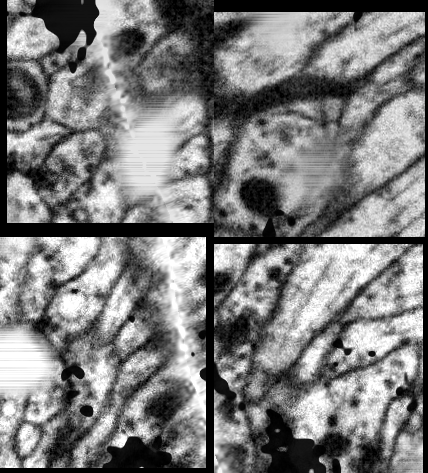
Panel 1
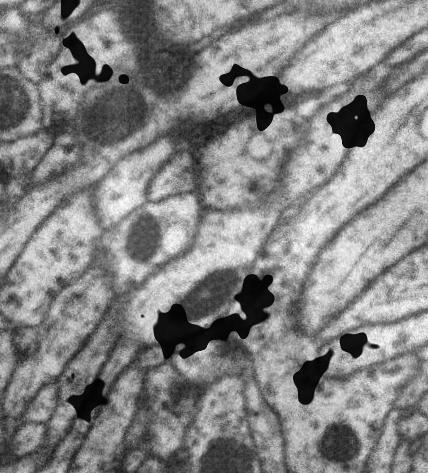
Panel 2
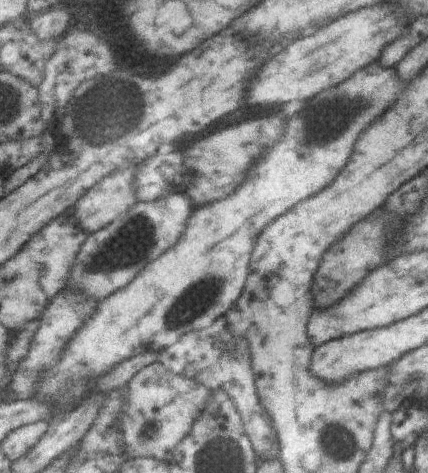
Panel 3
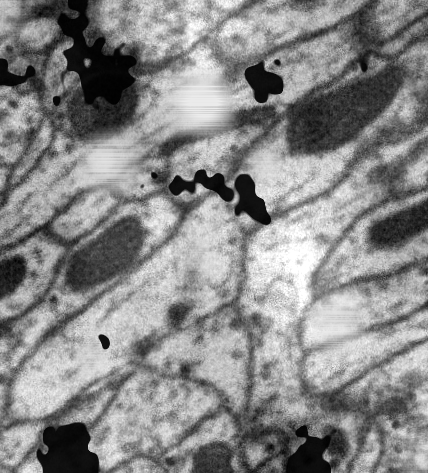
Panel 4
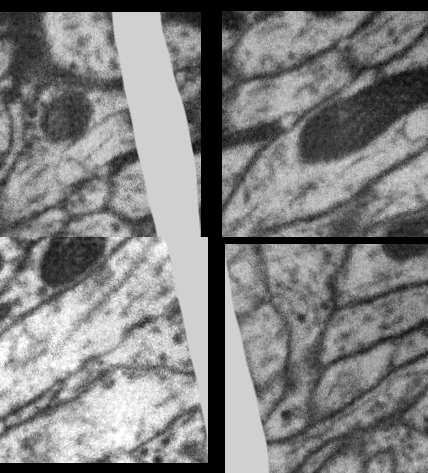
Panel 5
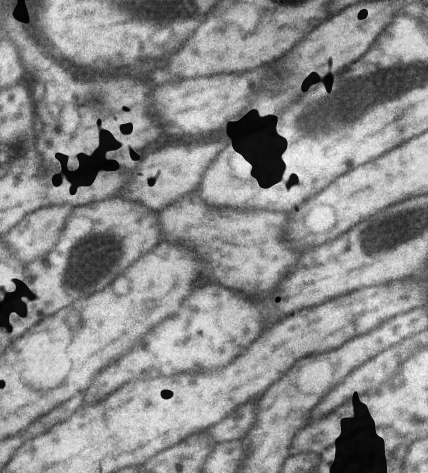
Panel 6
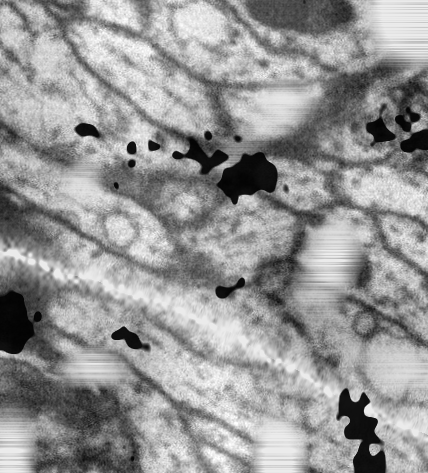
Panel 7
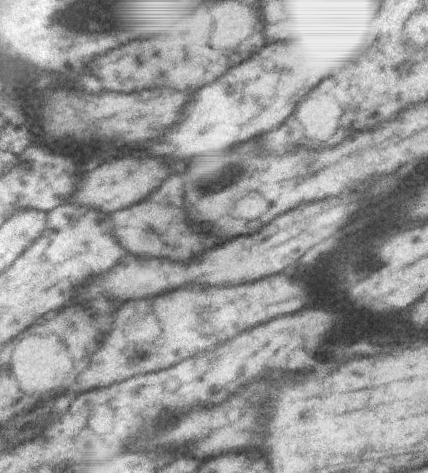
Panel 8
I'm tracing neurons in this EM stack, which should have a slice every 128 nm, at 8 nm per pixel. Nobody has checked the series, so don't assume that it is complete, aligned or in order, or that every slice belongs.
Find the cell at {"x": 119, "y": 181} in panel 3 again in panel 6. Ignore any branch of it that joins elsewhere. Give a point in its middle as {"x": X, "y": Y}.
{"x": 32, "y": 240}

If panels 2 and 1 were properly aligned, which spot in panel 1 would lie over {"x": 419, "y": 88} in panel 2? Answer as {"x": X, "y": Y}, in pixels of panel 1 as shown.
{"x": 413, "y": 92}

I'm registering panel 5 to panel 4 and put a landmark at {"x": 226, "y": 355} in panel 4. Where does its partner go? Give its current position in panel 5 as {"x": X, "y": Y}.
{"x": 262, "y": 359}

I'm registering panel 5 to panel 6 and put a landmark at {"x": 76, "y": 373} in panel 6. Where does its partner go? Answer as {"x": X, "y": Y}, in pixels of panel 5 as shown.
{"x": 51, "y": 364}

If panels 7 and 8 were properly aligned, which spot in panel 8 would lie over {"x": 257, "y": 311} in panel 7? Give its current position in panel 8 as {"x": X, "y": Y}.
{"x": 177, "y": 307}

